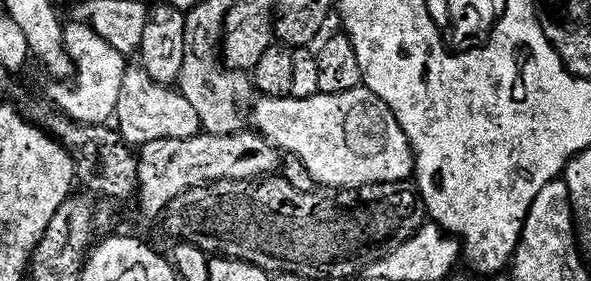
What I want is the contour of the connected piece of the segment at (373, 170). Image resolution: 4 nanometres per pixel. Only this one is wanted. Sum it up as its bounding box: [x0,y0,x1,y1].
[252,87,416,189]

